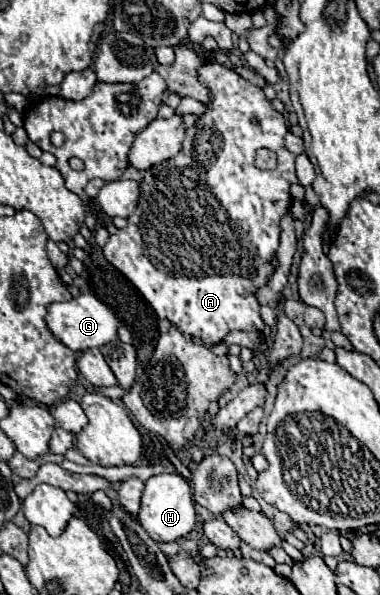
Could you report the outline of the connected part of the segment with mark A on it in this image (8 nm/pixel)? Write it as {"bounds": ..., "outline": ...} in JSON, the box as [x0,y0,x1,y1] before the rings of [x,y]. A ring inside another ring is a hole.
{"bounds":[103,62,297,346],"outline":[[[205,62],[199,68],[199,80],[211,90],[213,98],[209,100],[211,110],[207,114],[203,114],[199,118],[199,122],[195,124],[195,128],[189,128],[183,140],[183,148],[181,152],[171,158],[165,160],[153,168],[149,168],[145,172],[145,178],[141,182],[141,198],[139,198],[139,208],[135,210],[135,214],[129,218],[129,224],[125,230],[119,230],[117,234],[113,234],[109,238],[109,242],[103,246],[103,254],[105,258],[119,270],[123,272],[131,284],[145,296],[145,300],[153,306],[153,310],[157,312],[159,318],[169,320],[177,330],[181,330],[183,334],[189,334],[193,338],[199,338],[205,346],[213,346],[223,342],[223,338],[233,332],[233,330],[245,330],[245,332],[261,332],[265,322],[259,316],[259,302],[255,292],[269,280],[269,276],[275,272],[275,256],[277,256],[277,248],[279,248],[279,222],[281,218],[287,214],[289,206],[291,206],[291,184],[297,182],[295,176],[295,156],[285,148],[285,134],[287,134],[287,126],[285,126],[285,118],[271,108],[271,102],[265,98],[261,88],[255,88],[253,84],[247,84],[247,80],[243,80],[241,76],[235,76],[235,72],[231,72],[229,68],[223,68],[215,62]],[[259,148],[269,148],[277,154],[277,166],[275,170],[259,170],[255,166],[255,152]]]}

